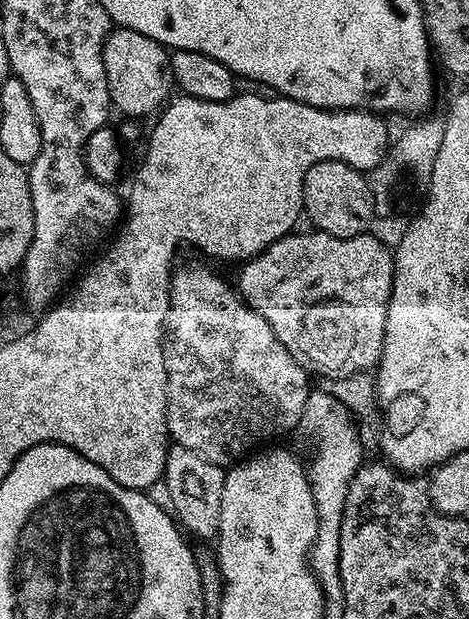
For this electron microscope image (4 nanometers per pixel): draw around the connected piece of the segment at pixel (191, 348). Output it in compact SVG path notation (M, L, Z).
M179 264L175 268L170 278L170 310L165 332L168 334L164 341L168 375L166 422L173 444L196 451L211 465L230 467L263 443L273 442L270 441L273 437L301 426L304 403L312 391L311 378L284 351L264 317L247 305L237 288L220 274L213 273L206 265Z

